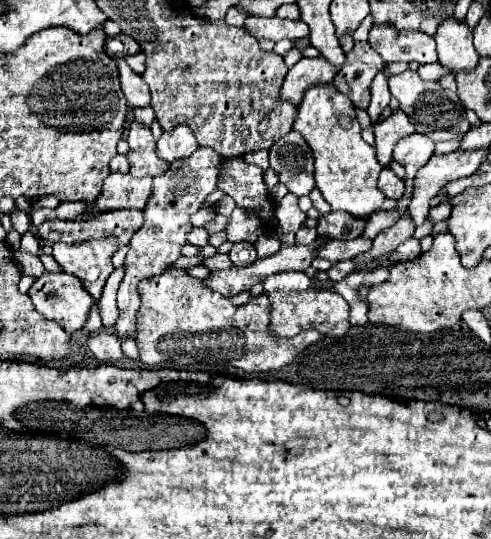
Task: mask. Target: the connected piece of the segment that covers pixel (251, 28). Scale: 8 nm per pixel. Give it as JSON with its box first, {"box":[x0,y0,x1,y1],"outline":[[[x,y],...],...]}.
{"box":[244,16,310,40],"outline":[[[248,16],[244,28],[256,38],[256,40],[296,40],[306,38],[310,34],[308,26],[302,20],[282,20],[276,16],[264,18],[264,16]]]}

